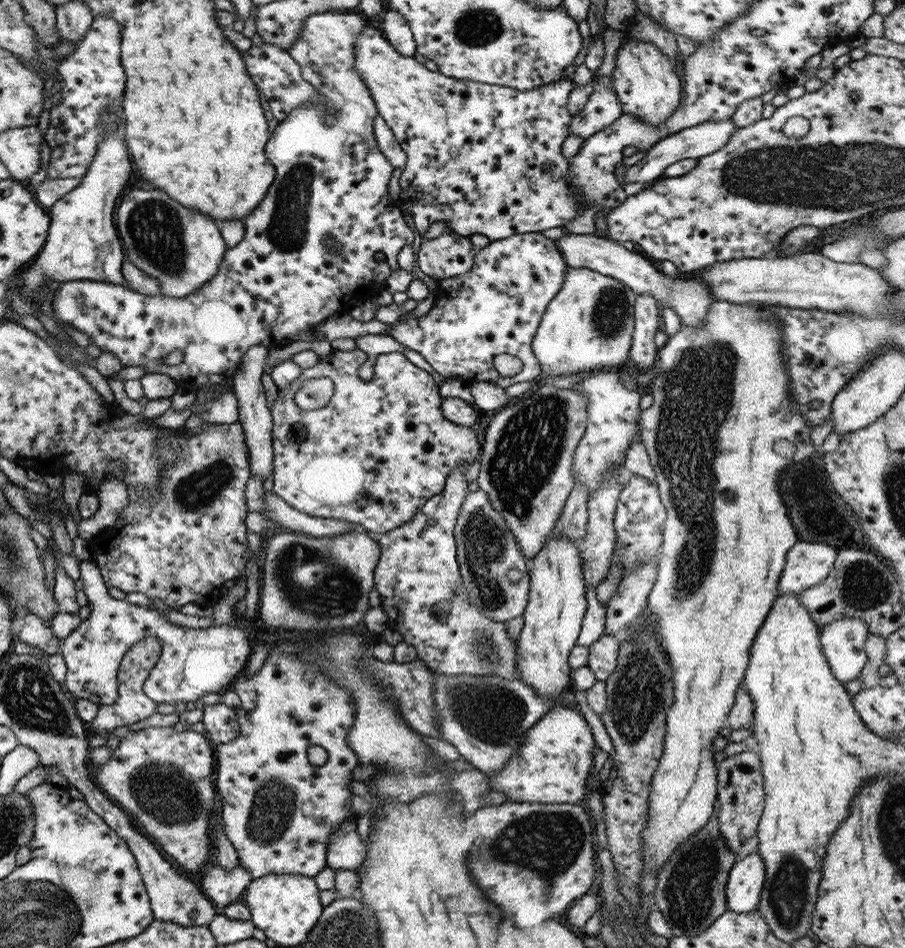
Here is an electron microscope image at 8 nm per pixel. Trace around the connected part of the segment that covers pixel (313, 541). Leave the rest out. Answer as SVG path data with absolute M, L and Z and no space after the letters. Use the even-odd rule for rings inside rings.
M352 529L332 537L311 537L280 530L267 541L263 558L263 576L255 619L275 628L289 630L339 630L357 624L368 609L367 593L374 587L373 571L380 548L376 537L360 529Z

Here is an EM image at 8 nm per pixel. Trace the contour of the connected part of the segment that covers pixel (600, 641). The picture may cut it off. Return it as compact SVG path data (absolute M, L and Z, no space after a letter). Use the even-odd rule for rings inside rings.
M613 635L601 636L588 646L586 666L591 669L595 680L604 681L615 668L619 644Z

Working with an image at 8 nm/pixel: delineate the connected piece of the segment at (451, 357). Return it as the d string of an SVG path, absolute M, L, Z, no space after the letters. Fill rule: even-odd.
M523 232L523 234L513 234L513 236L507 236L507 238L501 238L501 240L489 241L489 244L487 244L485 248L475 252L473 265L469 268L469 271L465 272L465 274L459 274L451 279L441 279L438 282L438 287L434 292L436 295L436 301L425 317L415 319L409 317L409 313L405 313L401 315L394 324L390 325L390 330L388 330L387 335L391 335L403 346L418 352L429 363L429 366L431 366L435 372L438 372L444 377L444 379L467 379L469 382L474 383L489 382L503 390L515 383L532 381L537 378L540 366L533 354L531 341L536 333L539 320L541 319L541 316L543 316L545 308L548 306L548 302L554 298L561 289L561 286L563 286L563 276L565 276L565 272L567 272L567 265L565 265L561 253L559 253L559 250L555 249L552 240L544 237L541 232ZM497 354L511 354L511 356L517 356L521 361L521 372L519 372L517 376L513 376L513 378L499 378L499 374L497 374L497 371L493 368L492 363L493 357L497 356Z

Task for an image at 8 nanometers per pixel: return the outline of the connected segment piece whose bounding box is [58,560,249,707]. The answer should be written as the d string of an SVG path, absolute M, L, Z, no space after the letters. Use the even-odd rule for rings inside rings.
M79 561L78 563L80 579L83 585L82 591L86 596L86 602L89 607L89 615L83 619L70 633L67 638L61 640L58 653L65 662L65 678L63 689L72 699L83 698L93 702L95 707L101 704L113 704L117 700L117 681L116 672L121 662L122 656L133 646L146 636L153 637L160 641L160 656L149 671L148 676L142 684L142 691L156 705L165 702L165 704L174 704L174 702L185 702L189 706L197 698L209 692L219 692L223 686L233 682L239 676L247 664L247 655L249 654L249 636L243 631L243 628L222 624L215 626L210 624L205 628L187 628L171 624L162 614L162 611L146 606L137 606L129 604L125 600L116 600L108 593L108 587L105 586L100 576L98 566L91 562Z

